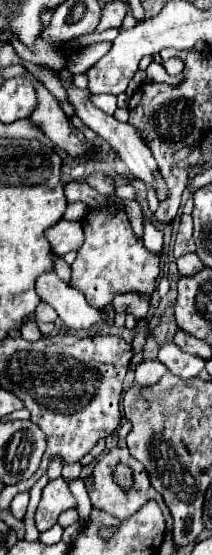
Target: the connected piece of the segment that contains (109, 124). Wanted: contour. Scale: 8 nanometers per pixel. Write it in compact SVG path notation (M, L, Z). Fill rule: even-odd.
M70 86L70 88L66 88L66 92L68 92L70 104L72 104L74 110L76 110L76 116L78 116L88 128L92 128L98 136L102 136L102 138L116 150L116 154L124 160L124 164L128 166L128 170L130 170L136 178L140 178L142 182L146 182L146 186L154 186L154 188L156 188L158 200L166 198L166 194L168 194L168 192L166 192L166 182L162 180L162 176L160 176L160 172L158 172L158 164L154 162L154 156L150 154L150 146L146 146L146 142L142 142L142 136L134 130L134 126L122 124L122 122L118 122L114 116L108 116L108 114L104 114L102 110L94 108L94 106L90 104L90 100L88 100L88 96L90 96L88 90L78 90L76 86Z

